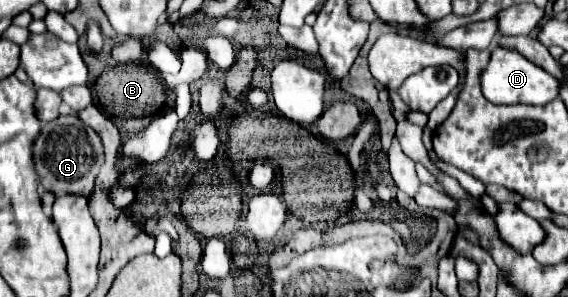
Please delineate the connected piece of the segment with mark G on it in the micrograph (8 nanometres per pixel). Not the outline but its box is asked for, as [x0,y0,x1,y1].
[33,115,103,197]

